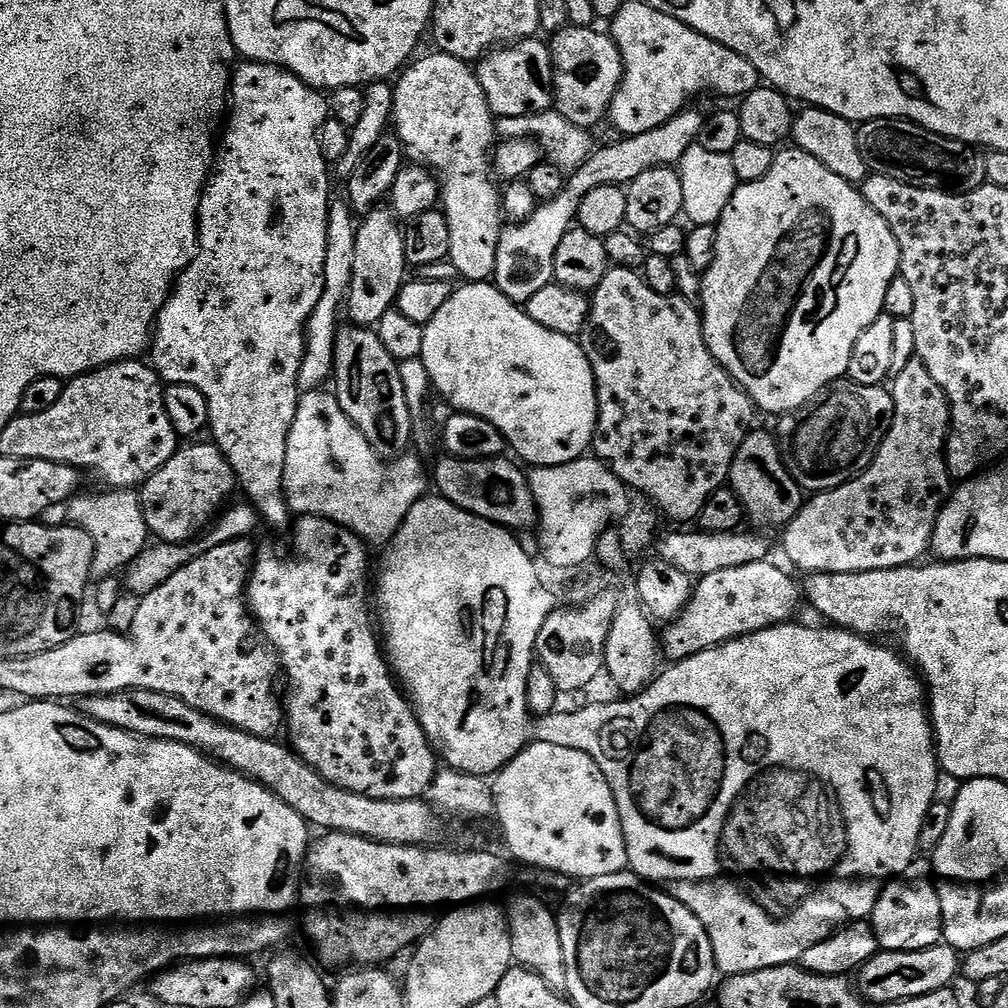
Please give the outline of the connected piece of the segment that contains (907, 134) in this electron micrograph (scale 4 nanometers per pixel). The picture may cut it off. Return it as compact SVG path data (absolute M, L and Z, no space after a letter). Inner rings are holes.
M866 120L857 127L856 137L869 173L877 176L945 190L981 188L988 178L984 156L973 145L934 134L912 120Z

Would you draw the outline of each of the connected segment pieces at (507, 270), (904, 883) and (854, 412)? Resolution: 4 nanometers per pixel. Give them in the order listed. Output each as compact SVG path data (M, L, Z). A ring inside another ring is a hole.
M692 111L679 112L670 122L654 130L646 130L646 134L626 136L617 139L617 144L608 144L605 148L597 147L588 157L588 161L567 177L564 188L556 197L537 203L536 209L523 224L505 227L498 242L495 291L510 298L515 304L524 306L530 298L534 298L534 294L538 294L538 290L553 283L554 254L558 250L558 242L562 242L568 229L573 227L582 198L586 198L590 190L598 190L598 186L627 186L646 170L679 165L682 154L686 154L686 150L699 141L706 119L705 113Z
M923 859L912 861L906 873L907 878L896 878L885 884L874 906L870 923L881 949L885 952L926 950L943 941L944 923L940 893L931 879L924 880L930 876L930 864L927 859ZM909 878L912 879L912 884L908 881Z
M837 381L816 395L805 408L781 419L784 421L778 431L780 452L801 489L812 494L829 492L872 465L893 418L894 402L887 387Z

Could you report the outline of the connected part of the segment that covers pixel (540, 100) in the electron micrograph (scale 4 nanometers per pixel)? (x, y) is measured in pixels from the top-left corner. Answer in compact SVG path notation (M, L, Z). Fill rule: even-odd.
M540 38L518 40L515 44L501 46L479 61L474 71L493 116L518 118L553 111L556 68L552 65L551 47L545 41L543 44Z

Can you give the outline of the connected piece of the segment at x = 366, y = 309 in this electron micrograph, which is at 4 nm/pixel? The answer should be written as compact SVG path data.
M377 206L359 221L356 230L356 249L354 250L354 270L352 271L352 284L348 287L346 301L346 316L357 327L375 327L383 315L394 308L400 290L406 283L404 268L409 267L404 249L404 228L395 212L388 206Z

